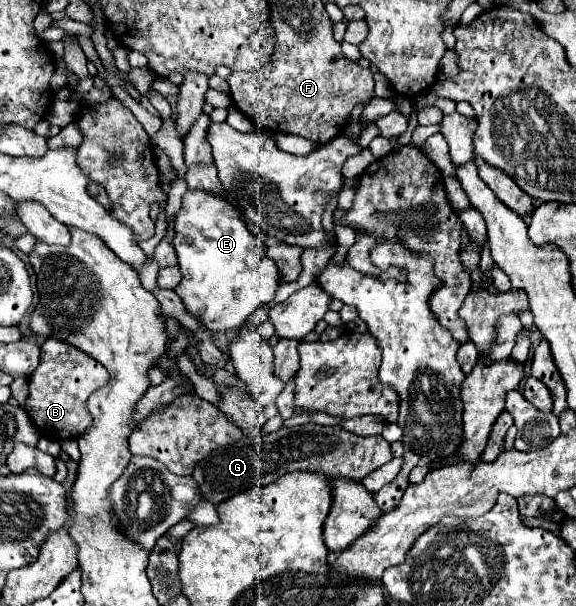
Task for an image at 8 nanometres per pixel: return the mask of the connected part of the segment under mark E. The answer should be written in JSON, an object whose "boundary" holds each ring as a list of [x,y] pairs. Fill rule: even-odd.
{"boundary":[[[186,191],[182,199],[182,209],[178,211],[174,227],[176,227],[174,249],[176,249],[178,267],[182,273],[182,281],[178,283],[174,291],[182,299],[186,311],[202,323],[202,329],[212,333],[240,329],[256,307],[274,299],[274,293],[280,285],[276,263],[272,263],[264,247],[256,243],[256,237],[248,229],[248,223],[242,219],[236,205],[208,191]]]}

